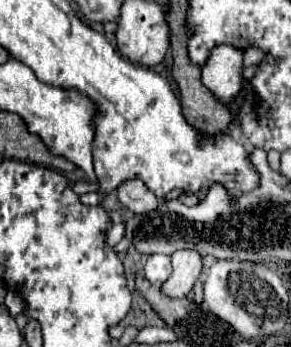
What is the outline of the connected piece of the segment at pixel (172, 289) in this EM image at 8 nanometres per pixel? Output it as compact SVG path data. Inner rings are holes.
M182 249L172 255L172 267L174 273L162 285L162 293L168 297L188 297L202 273L202 257L194 249Z

